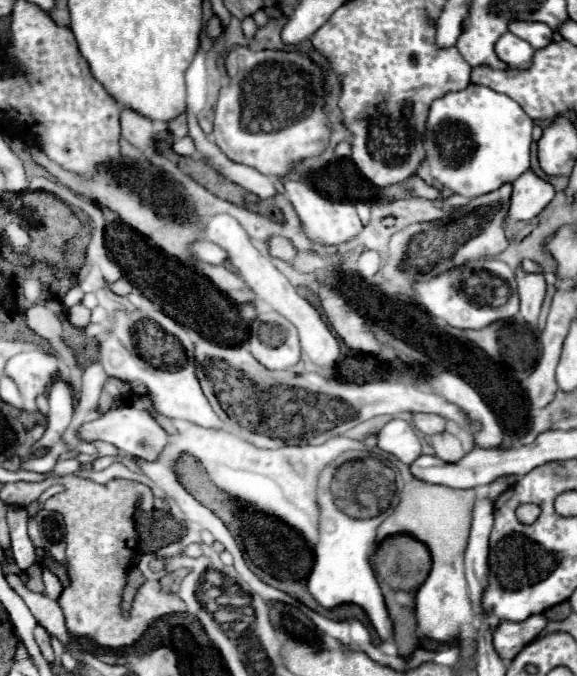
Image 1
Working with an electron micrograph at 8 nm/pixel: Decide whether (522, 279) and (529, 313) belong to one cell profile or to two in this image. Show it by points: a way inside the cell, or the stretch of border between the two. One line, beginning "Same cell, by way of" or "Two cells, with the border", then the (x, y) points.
Same cell, by way of (527, 314)

